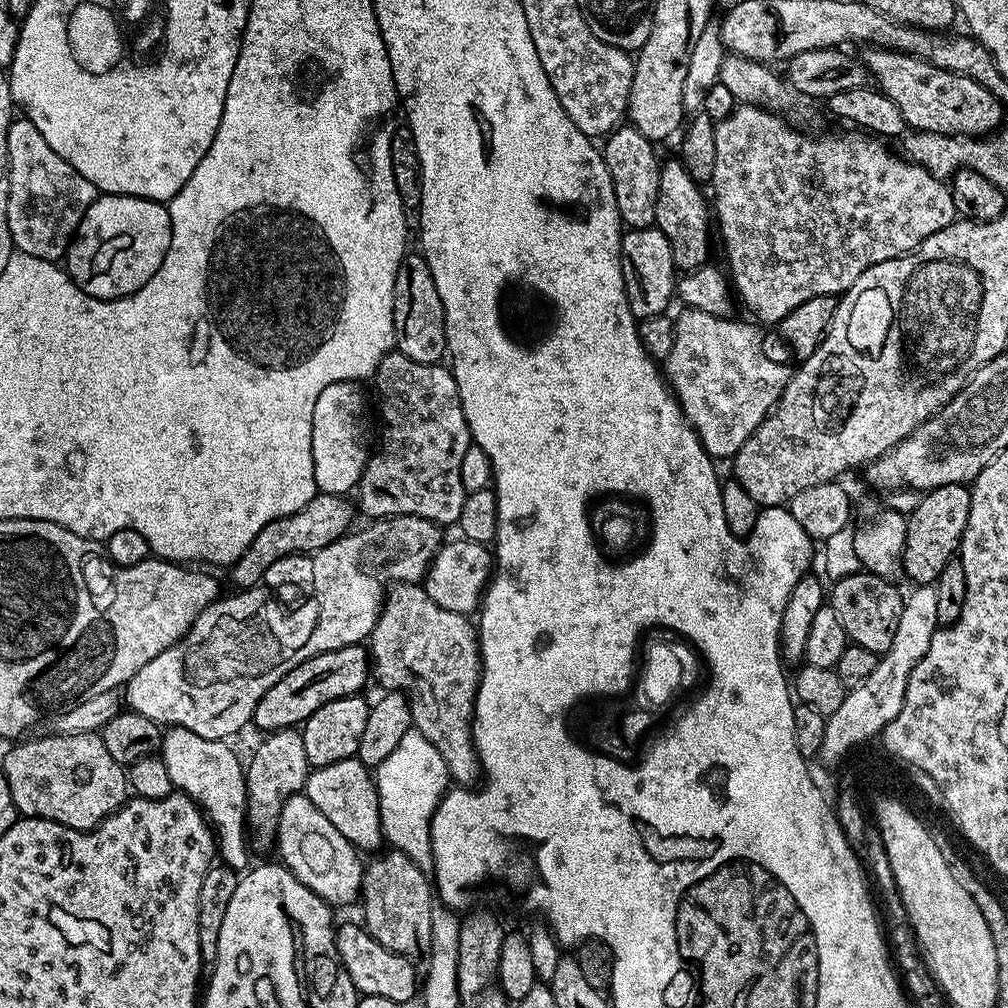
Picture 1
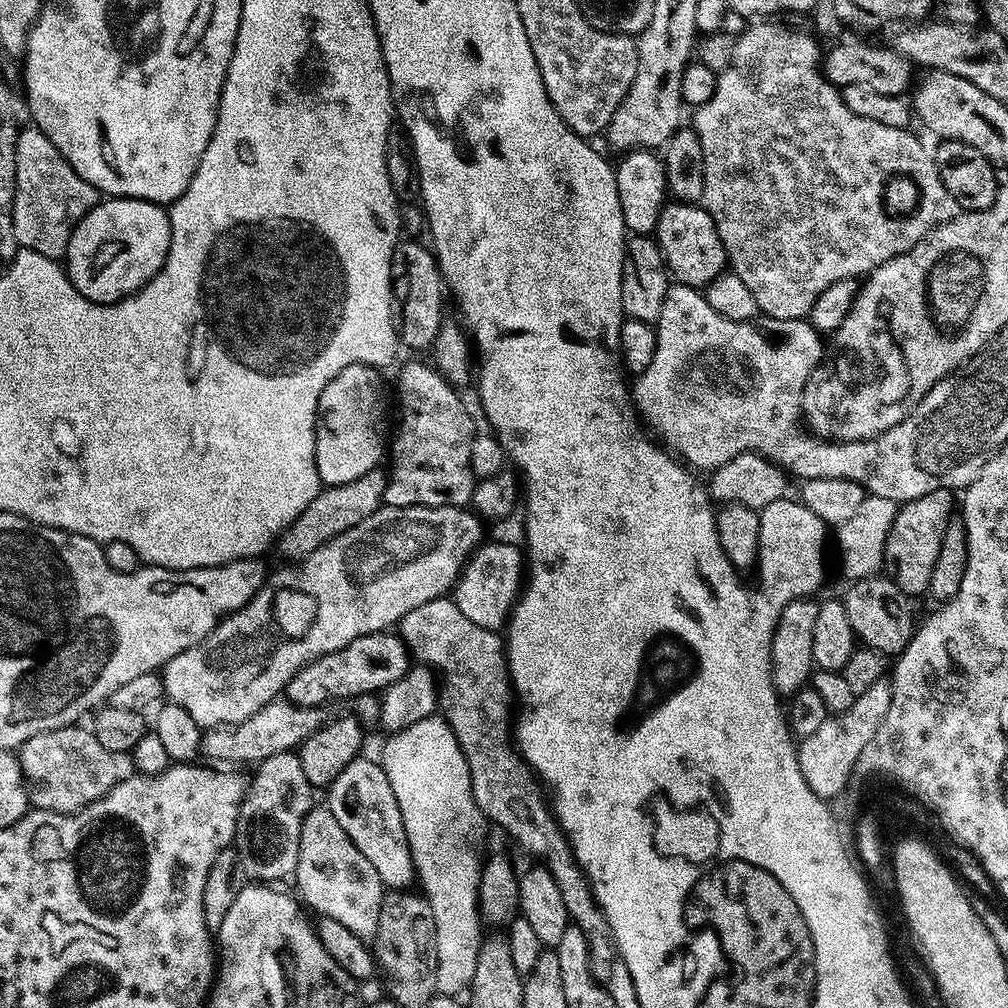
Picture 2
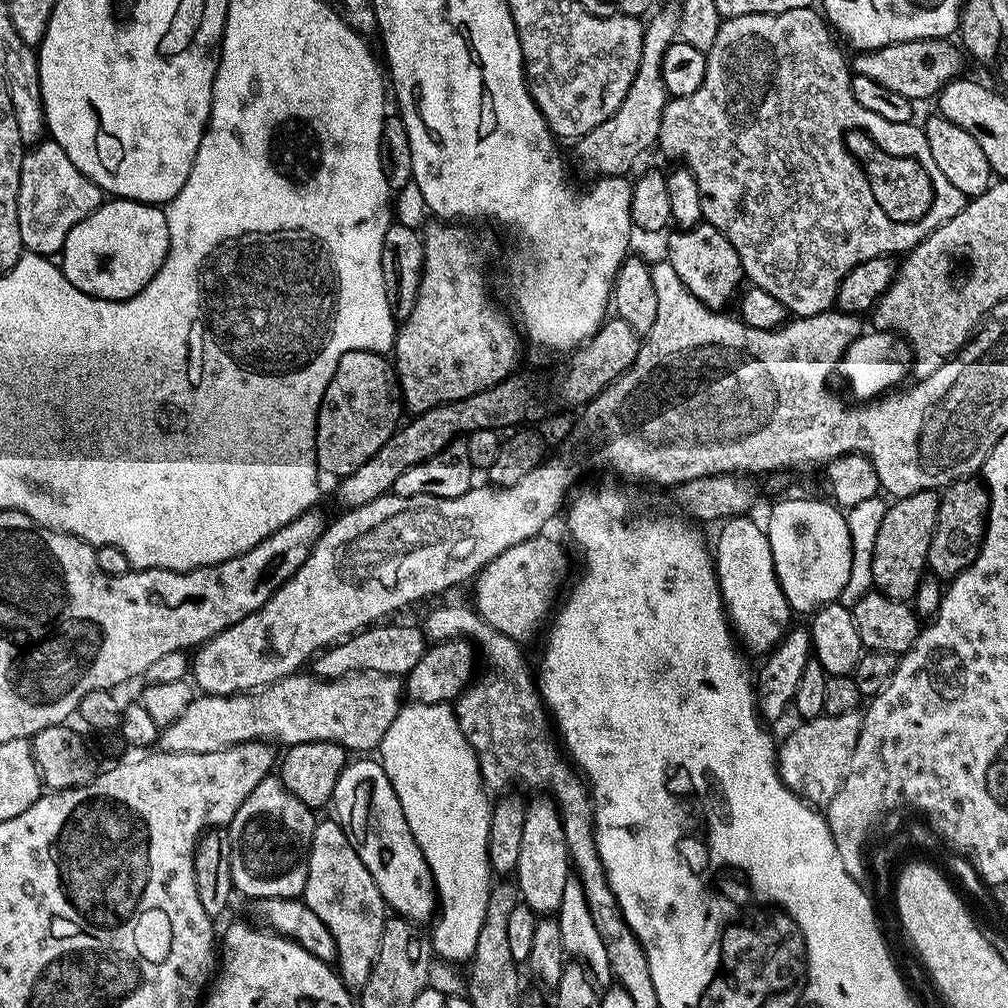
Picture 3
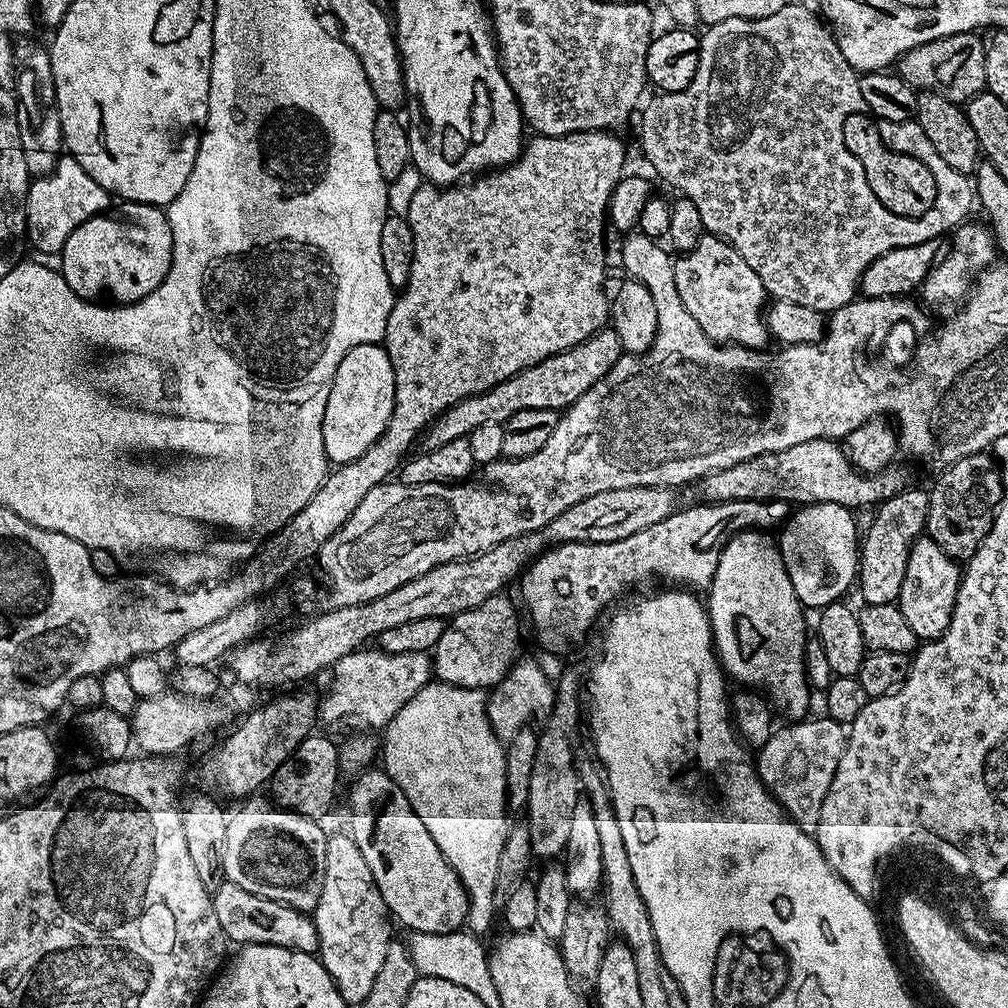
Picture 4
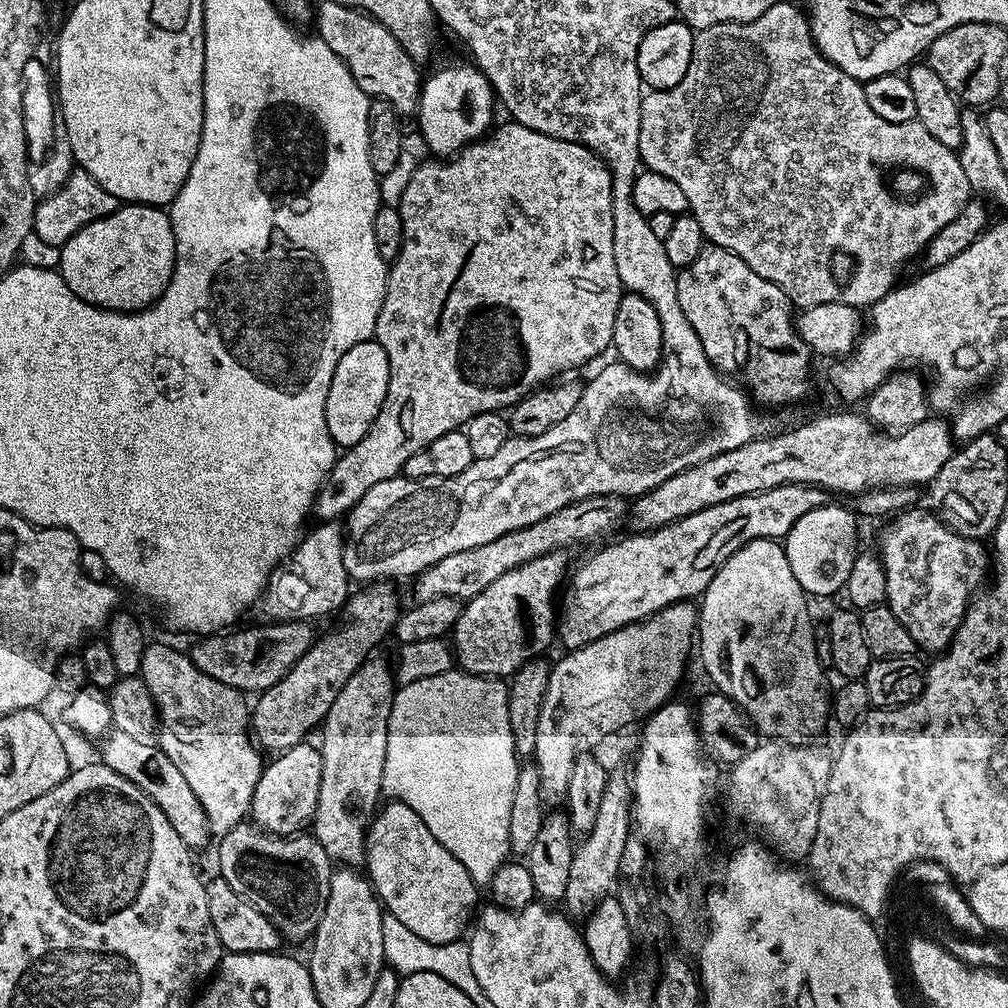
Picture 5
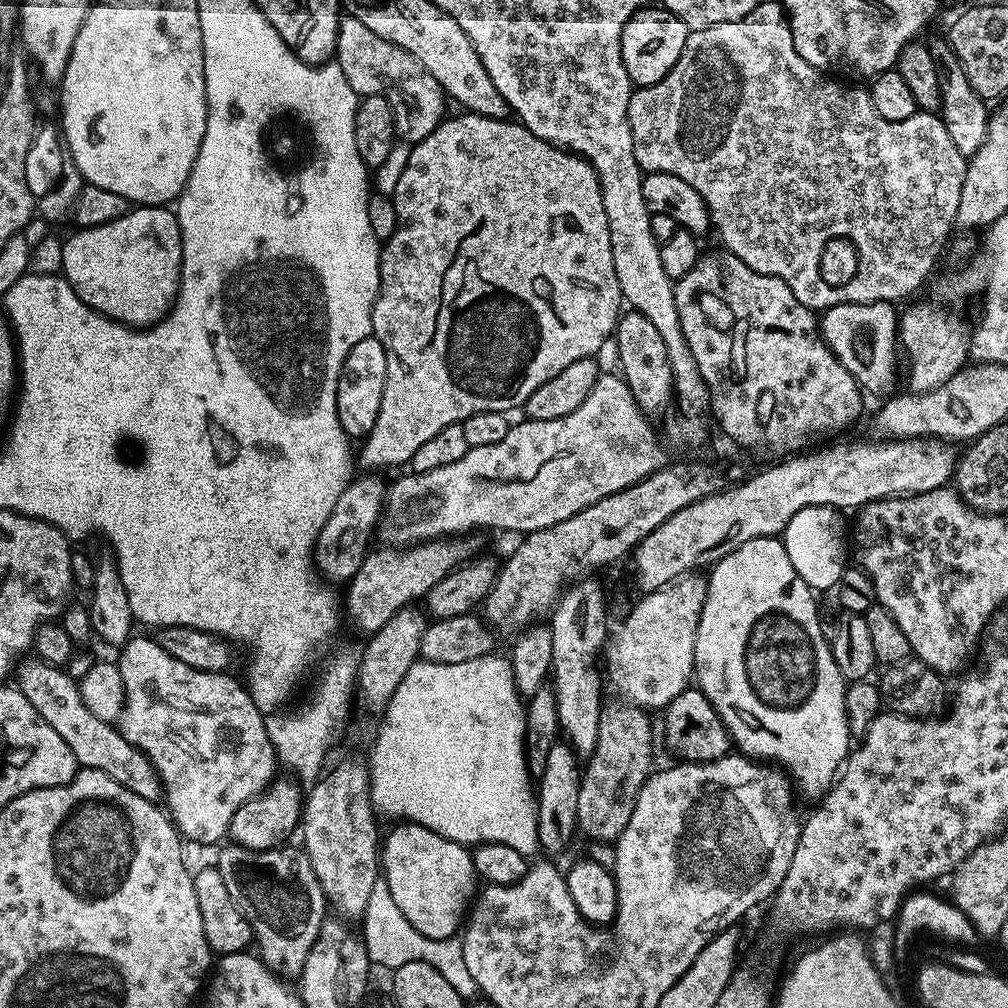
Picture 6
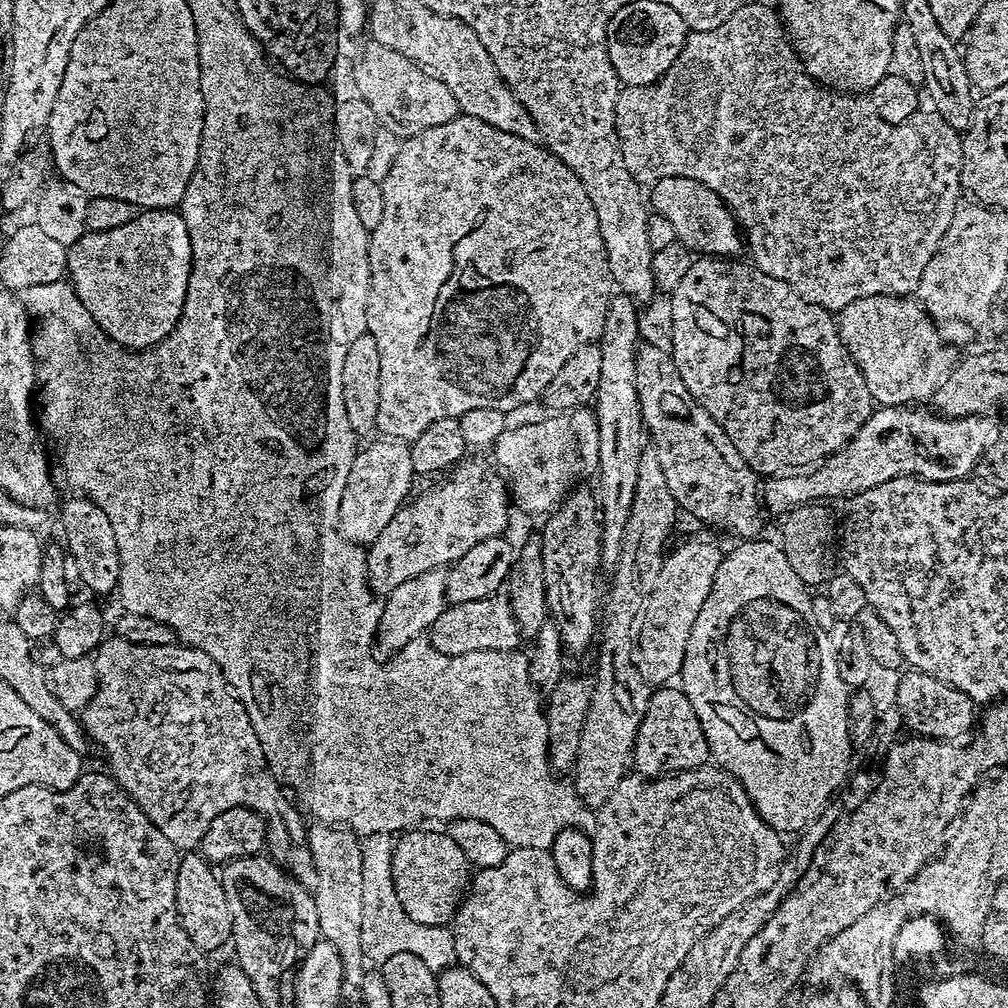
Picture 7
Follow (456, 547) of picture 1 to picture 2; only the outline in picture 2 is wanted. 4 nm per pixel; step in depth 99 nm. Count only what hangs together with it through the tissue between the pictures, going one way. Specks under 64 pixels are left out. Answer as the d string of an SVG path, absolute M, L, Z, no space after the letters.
M481 543L480 547L469 556L464 569L456 580L450 598L477 626L500 630L508 623L513 604L522 591L526 580L526 556L521 545Z

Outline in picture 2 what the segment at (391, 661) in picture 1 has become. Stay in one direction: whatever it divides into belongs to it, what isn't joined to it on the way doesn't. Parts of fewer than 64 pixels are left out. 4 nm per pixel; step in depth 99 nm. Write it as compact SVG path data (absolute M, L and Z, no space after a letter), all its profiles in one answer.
M451 598L431 600L406 614L399 622L398 635L411 659L423 667L431 668L439 680L438 712L450 726L458 746L466 760L470 772L470 786L474 794L474 802L480 807L480 813L489 821L492 820L500 828L505 828L526 851L537 856L548 869L562 893L562 902L566 902L569 921L584 929L585 933L604 932L606 921L604 912L592 896L592 888L588 885L587 874L580 869L576 856L572 853L572 845L556 822L553 809L542 791L541 781L528 763L521 757L510 739L510 721L514 716L514 693L512 677L508 674L508 653L505 641L499 631L477 626L470 622L462 610Z

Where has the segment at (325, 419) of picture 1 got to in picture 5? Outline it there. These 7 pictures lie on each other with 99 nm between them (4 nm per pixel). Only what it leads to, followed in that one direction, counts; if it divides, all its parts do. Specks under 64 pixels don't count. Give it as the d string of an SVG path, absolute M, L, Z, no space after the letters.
M377 340L358 342L358 346L350 346L350 350L342 354L326 398L326 430L330 430L330 438L336 445L346 449L362 442L374 418L378 418L378 410L382 410L389 386L390 362L386 358L386 350L382 350Z

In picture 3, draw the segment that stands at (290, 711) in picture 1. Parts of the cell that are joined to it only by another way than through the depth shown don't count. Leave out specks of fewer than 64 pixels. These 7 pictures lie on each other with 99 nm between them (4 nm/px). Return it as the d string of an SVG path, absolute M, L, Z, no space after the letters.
M380 622L375 626L369 626L361 631L352 633L351 636L323 649L315 657L315 675L322 680L336 680L340 676L346 676L349 672L377 672L387 676L407 677L410 670L422 658L422 654L428 651L430 644L423 631L412 624L388 624L392 622Z

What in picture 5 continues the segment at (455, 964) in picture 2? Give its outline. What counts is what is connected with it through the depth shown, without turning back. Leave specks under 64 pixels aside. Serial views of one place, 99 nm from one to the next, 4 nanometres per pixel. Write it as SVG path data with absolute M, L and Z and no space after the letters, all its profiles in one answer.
M453 670L397 687L390 710L383 795L410 806L426 822L426 830L466 866L466 874L477 886L491 885L497 869L509 859L510 801L514 799L517 771L514 734L510 734L508 686L503 679Z

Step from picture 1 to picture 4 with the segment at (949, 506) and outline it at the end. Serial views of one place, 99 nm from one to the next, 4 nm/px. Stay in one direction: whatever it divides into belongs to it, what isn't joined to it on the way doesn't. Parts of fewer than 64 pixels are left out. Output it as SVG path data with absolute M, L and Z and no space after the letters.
M905 487L903 492L894 494L890 499L884 500L875 509L876 520L868 528L868 533L863 533L858 544L858 588L860 584L861 601L864 604L882 606L883 604L896 604L902 590L902 578L906 574L906 562L908 561L908 550L910 547L910 535L908 528L900 520L912 520L912 528L916 534L923 533L928 523L928 492L925 489Z

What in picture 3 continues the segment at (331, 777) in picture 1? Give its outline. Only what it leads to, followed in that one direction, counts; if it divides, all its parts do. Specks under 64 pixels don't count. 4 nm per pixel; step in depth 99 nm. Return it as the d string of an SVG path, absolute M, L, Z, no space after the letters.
M356 758L345 764L338 786L334 786L331 807L336 808L335 819L343 824L350 846L362 858L362 866L370 870L385 905L391 911L393 908L397 917L431 921L438 908L436 884L418 842L414 842L414 834L410 834L410 826L406 826L402 802L398 802L398 794L394 794L379 759Z

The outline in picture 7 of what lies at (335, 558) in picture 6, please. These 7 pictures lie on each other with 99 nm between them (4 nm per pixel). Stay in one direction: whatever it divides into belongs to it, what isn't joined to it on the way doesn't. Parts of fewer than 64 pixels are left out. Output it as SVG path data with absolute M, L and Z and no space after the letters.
M379 438L357 451L346 490L342 492L342 506L338 514L338 531L352 544L372 544L390 526L390 518L404 507L409 499L412 480L417 479L414 462L410 462L410 447L405 441Z

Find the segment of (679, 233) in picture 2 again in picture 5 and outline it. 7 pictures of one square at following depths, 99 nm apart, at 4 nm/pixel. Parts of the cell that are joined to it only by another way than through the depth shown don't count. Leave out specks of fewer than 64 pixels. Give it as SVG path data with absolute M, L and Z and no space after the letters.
M708 242L705 243L702 254L698 254L698 258L694 258L690 266L679 269L676 289L678 306L682 306L686 322L690 322L694 334L698 334L702 350L717 372L728 378L740 376L739 383L750 390L751 399L757 405L796 404L807 398L808 391L812 388L814 356L799 334L792 301L778 285L750 270L750 266L746 266L746 262L738 258L738 254Z

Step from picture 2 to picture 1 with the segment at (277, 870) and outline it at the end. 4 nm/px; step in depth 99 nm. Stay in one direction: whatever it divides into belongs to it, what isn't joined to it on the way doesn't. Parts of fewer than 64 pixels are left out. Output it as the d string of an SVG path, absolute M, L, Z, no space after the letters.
M295 727L278 728L265 736L268 737L253 750L252 761L247 761L244 778L248 787L246 831L253 853L264 852L275 845L282 806L291 796L303 793L310 771L303 731Z

